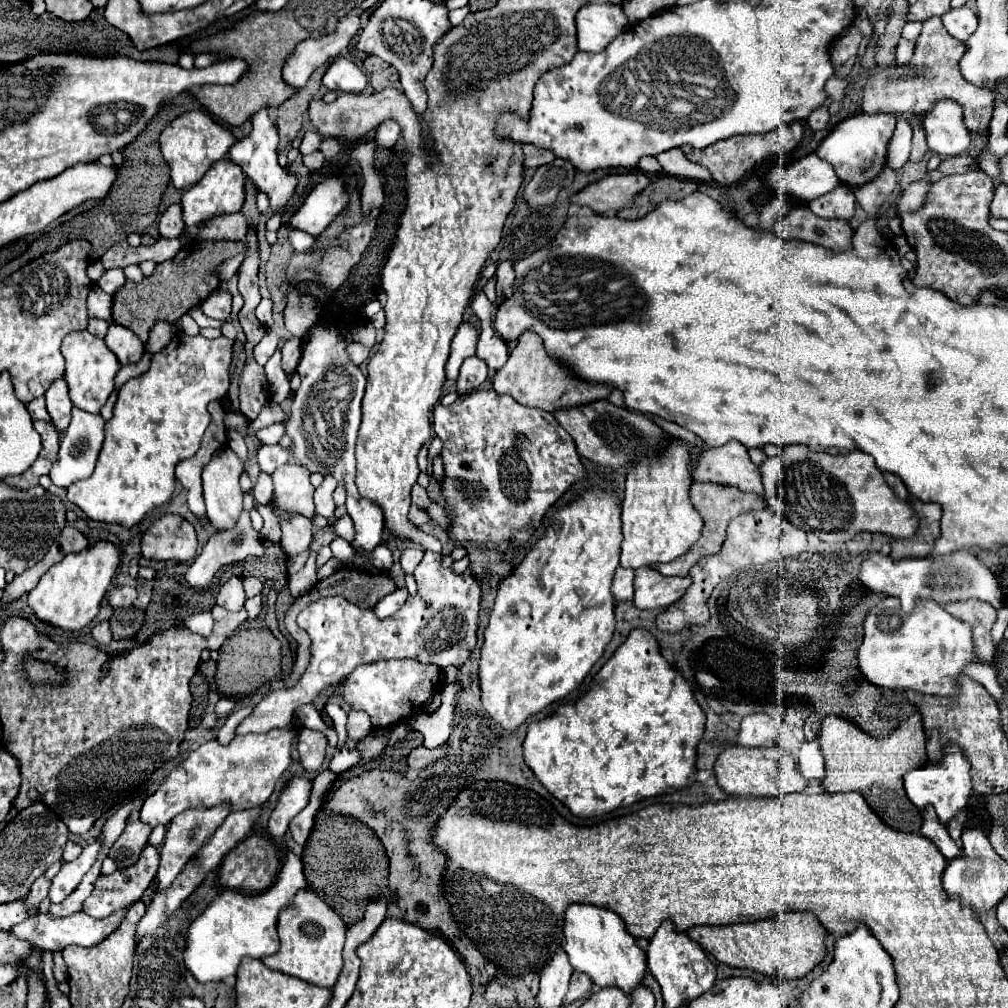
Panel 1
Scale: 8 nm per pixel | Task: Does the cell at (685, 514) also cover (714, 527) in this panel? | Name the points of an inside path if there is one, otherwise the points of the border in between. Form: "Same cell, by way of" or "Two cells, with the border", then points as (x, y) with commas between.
Two cells, with the border (652, 566), (658, 562), (666, 563), (673, 561), (679, 555), (686, 553), (700, 539), (704, 523), (701, 514), (690, 502), (689, 491), (693, 481)

